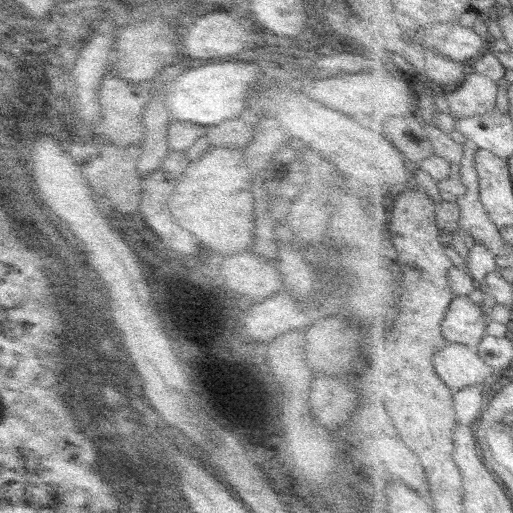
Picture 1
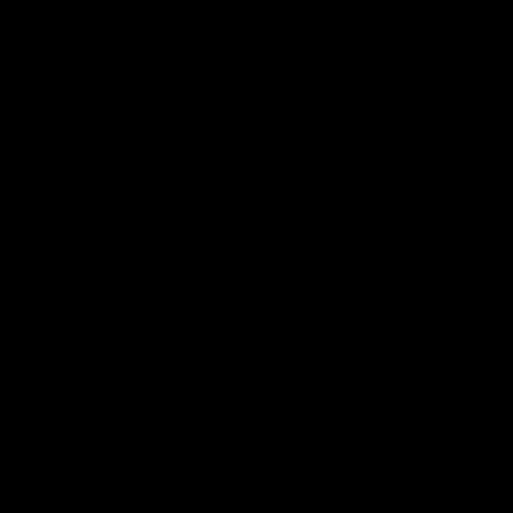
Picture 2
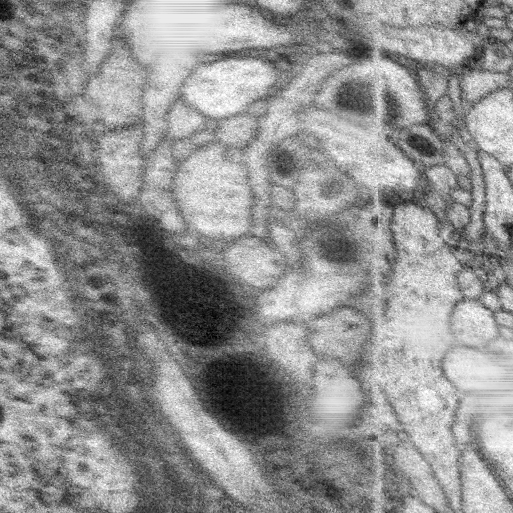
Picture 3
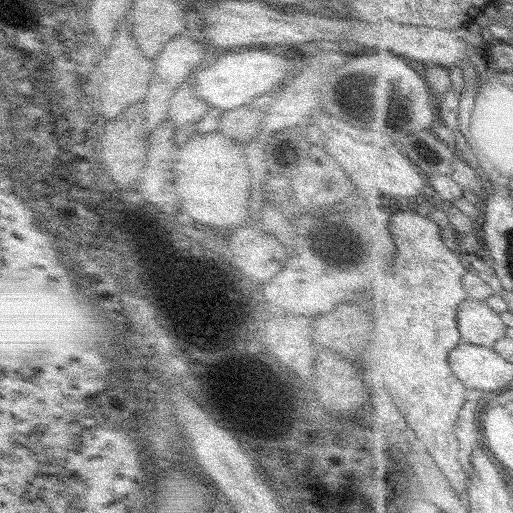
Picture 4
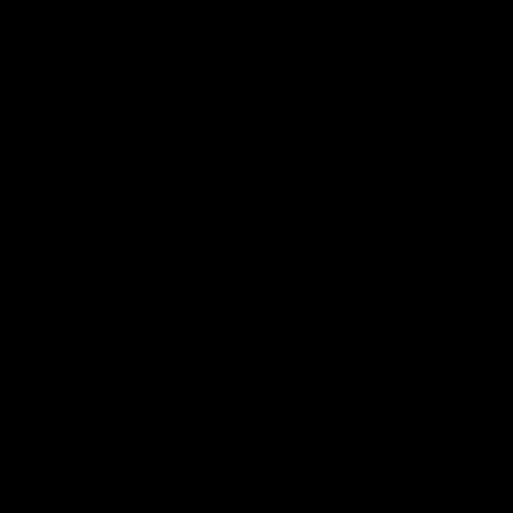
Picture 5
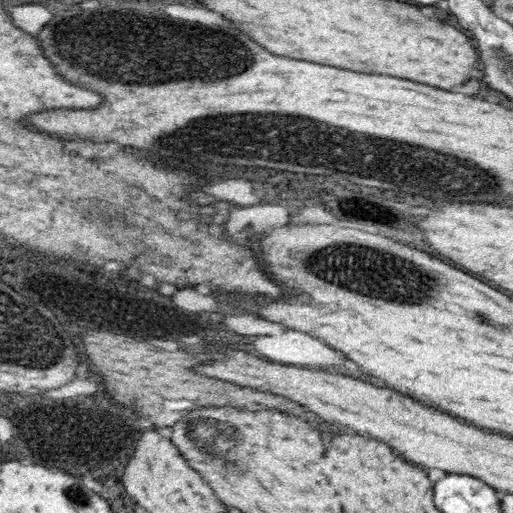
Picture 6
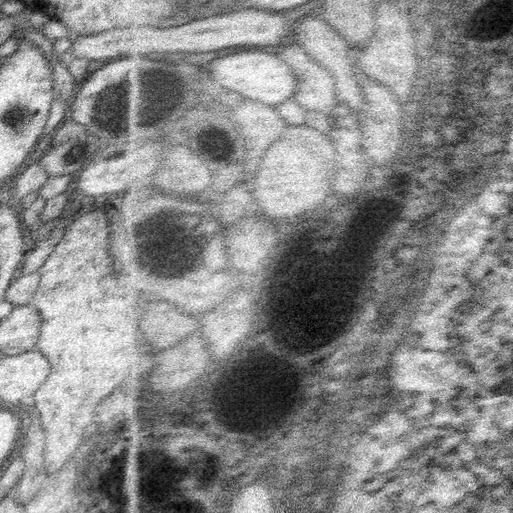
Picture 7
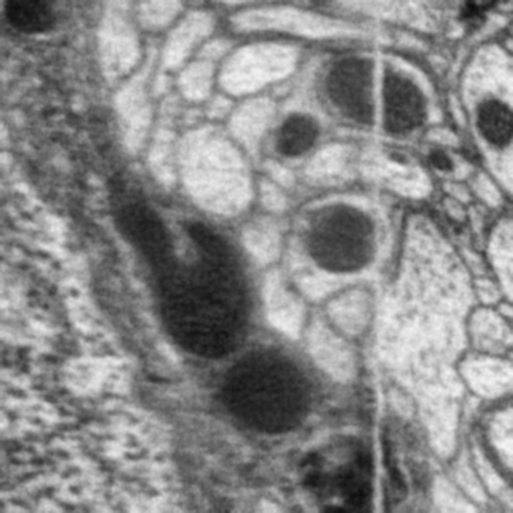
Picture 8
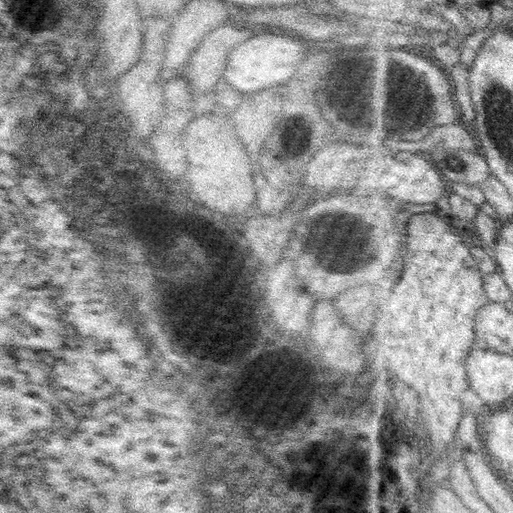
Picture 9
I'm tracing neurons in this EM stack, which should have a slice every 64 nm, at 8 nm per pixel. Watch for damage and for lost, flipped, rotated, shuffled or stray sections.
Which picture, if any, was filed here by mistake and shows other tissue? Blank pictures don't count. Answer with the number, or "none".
6

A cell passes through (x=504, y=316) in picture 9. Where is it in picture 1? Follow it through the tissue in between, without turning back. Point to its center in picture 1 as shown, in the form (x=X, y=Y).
(x=467, y=323)

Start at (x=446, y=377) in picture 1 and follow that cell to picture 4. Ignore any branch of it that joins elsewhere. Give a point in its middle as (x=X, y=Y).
(x=482, y=368)

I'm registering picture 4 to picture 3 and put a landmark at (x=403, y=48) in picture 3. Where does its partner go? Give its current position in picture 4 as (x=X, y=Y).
(x=408, y=48)

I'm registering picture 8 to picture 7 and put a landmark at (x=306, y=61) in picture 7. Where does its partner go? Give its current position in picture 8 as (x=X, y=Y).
(x=199, y=60)

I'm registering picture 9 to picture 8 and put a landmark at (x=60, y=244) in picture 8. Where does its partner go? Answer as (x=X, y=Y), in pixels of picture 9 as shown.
(x=58, y=243)

